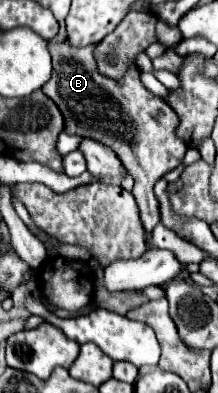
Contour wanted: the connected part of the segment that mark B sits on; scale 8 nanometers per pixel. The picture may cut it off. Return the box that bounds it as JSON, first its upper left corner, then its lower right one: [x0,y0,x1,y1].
[42,42,186,236]

